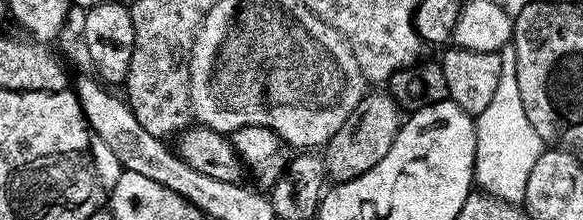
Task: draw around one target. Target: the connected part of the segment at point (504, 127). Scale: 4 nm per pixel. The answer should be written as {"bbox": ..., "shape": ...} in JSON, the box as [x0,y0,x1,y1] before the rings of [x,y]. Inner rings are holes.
{"bbox":[474,44,544,203],"shape":[[[513,44],[501,50],[500,84],[488,108],[477,115],[476,160],[474,161],[474,181],[483,194],[491,194],[505,202],[521,203],[526,197],[528,176],[540,160],[544,143],[542,137],[528,121],[524,112],[524,100],[520,100],[520,84],[516,84],[516,48]]]}

